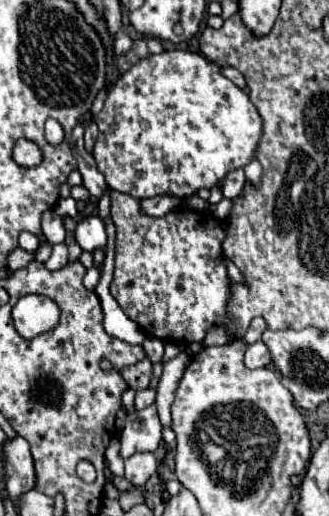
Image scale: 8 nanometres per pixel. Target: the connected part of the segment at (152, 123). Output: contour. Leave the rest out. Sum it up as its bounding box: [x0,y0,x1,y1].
[93,51,261,199]

